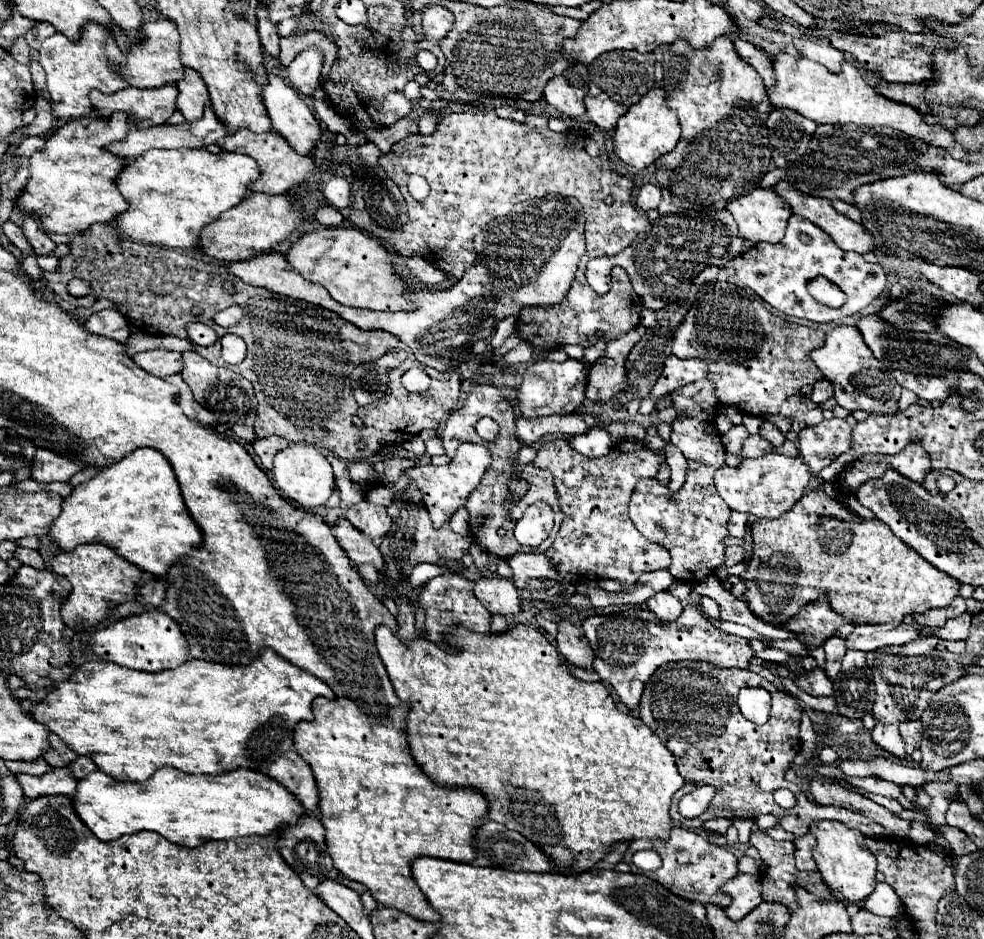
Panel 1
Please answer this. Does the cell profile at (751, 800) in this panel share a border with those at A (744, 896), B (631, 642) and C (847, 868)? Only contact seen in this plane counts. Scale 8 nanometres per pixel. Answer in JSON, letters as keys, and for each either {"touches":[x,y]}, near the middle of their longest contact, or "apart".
{"A":"apart","B":{"touches":[696,661]},"C":{"touches":[842,823]}}

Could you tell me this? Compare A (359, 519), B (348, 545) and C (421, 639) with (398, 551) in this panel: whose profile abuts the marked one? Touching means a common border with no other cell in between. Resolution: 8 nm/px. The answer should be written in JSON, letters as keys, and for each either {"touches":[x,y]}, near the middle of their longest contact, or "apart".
{"A":{"touches":[391,522]},"B":{"touches":[384,558]},"C":"apart"}

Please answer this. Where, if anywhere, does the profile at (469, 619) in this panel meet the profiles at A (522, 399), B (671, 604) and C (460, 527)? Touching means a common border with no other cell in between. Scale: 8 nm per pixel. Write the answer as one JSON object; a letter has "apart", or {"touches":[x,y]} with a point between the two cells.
{"A":"apart","B":"apart","C":"apart"}

